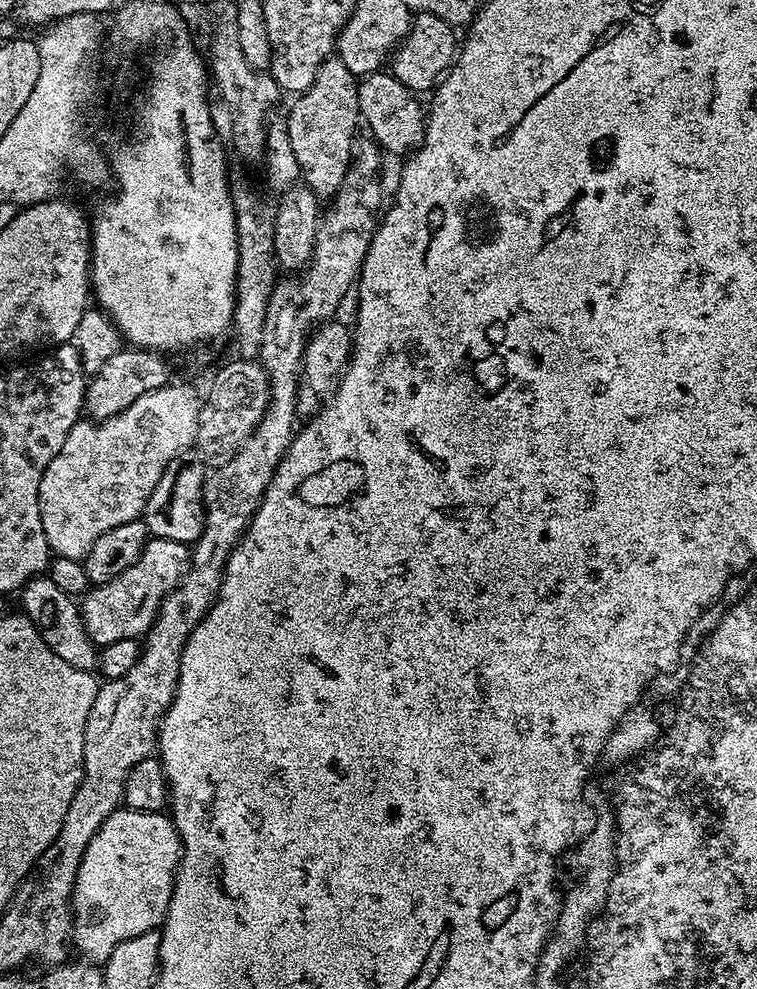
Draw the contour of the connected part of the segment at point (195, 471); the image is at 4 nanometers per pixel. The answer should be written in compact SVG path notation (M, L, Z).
M189 450L176 457L174 467L169 466L162 474L158 486L152 491L147 506L144 507L142 520L148 523L151 535L165 540L177 540L183 544L194 542L204 529L204 477L205 461L195 451Z

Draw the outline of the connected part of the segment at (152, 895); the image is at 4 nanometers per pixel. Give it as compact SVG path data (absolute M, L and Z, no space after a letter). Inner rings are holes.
M129 806L115 808L102 822L100 829L90 838L86 846L86 854L82 854L82 862L78 866L78 874L72 891L72 915L74 927L71 939L85 952L85 957L106 958L116 945L126 938L137 936L163 925L164 915L170 906L172 887L180 867L179 830L171 815L164 816L160 810L144 811Z

